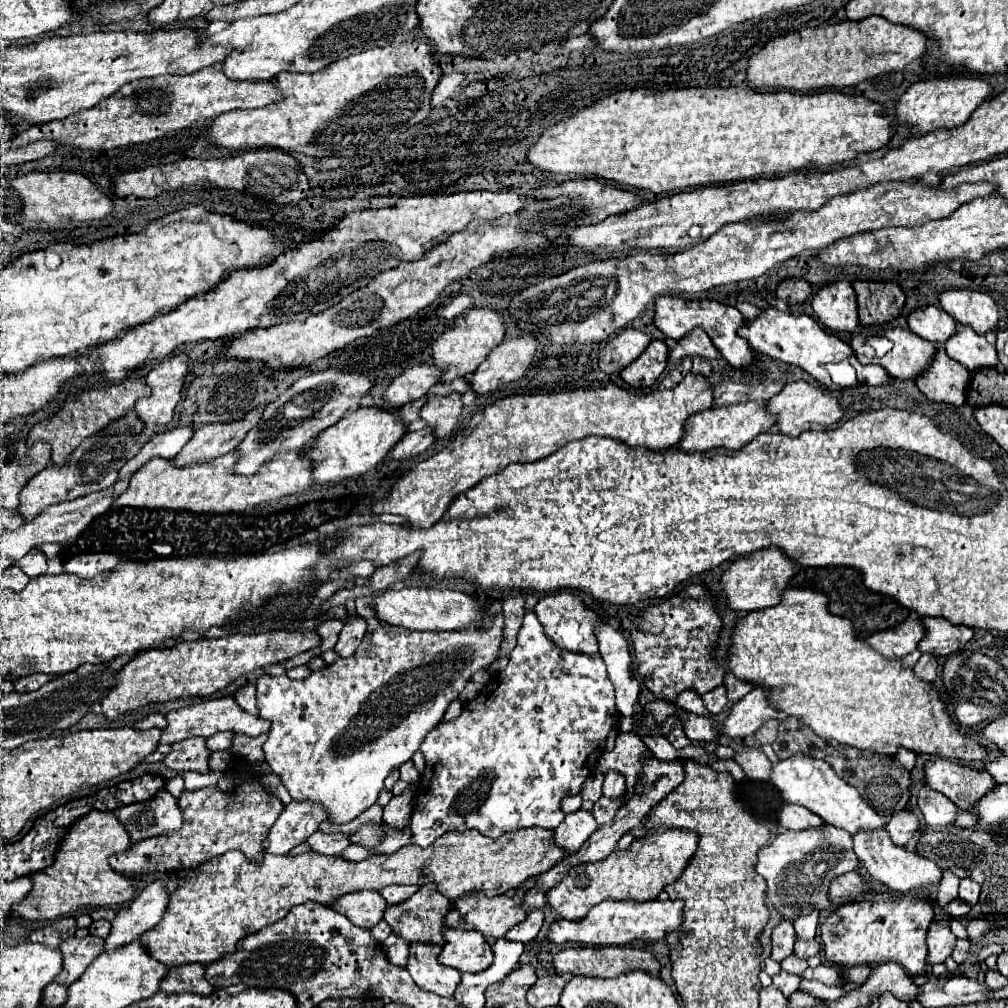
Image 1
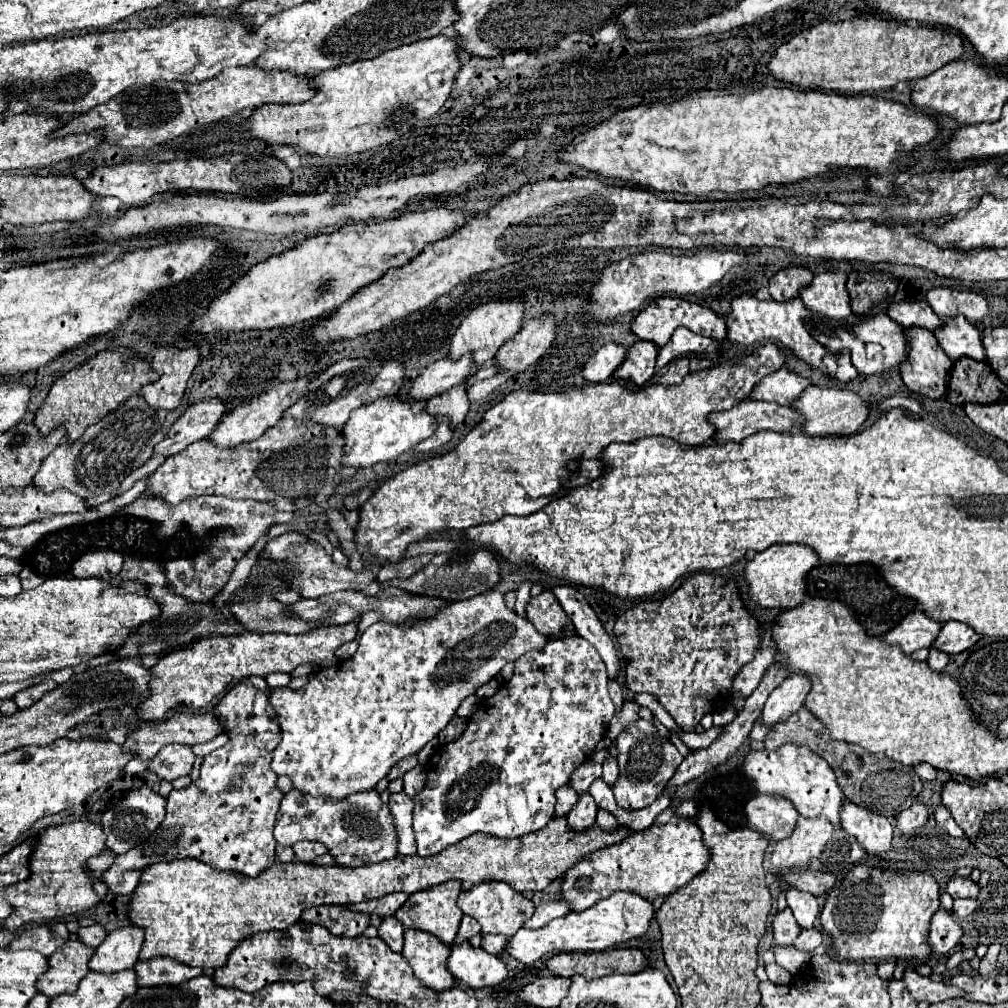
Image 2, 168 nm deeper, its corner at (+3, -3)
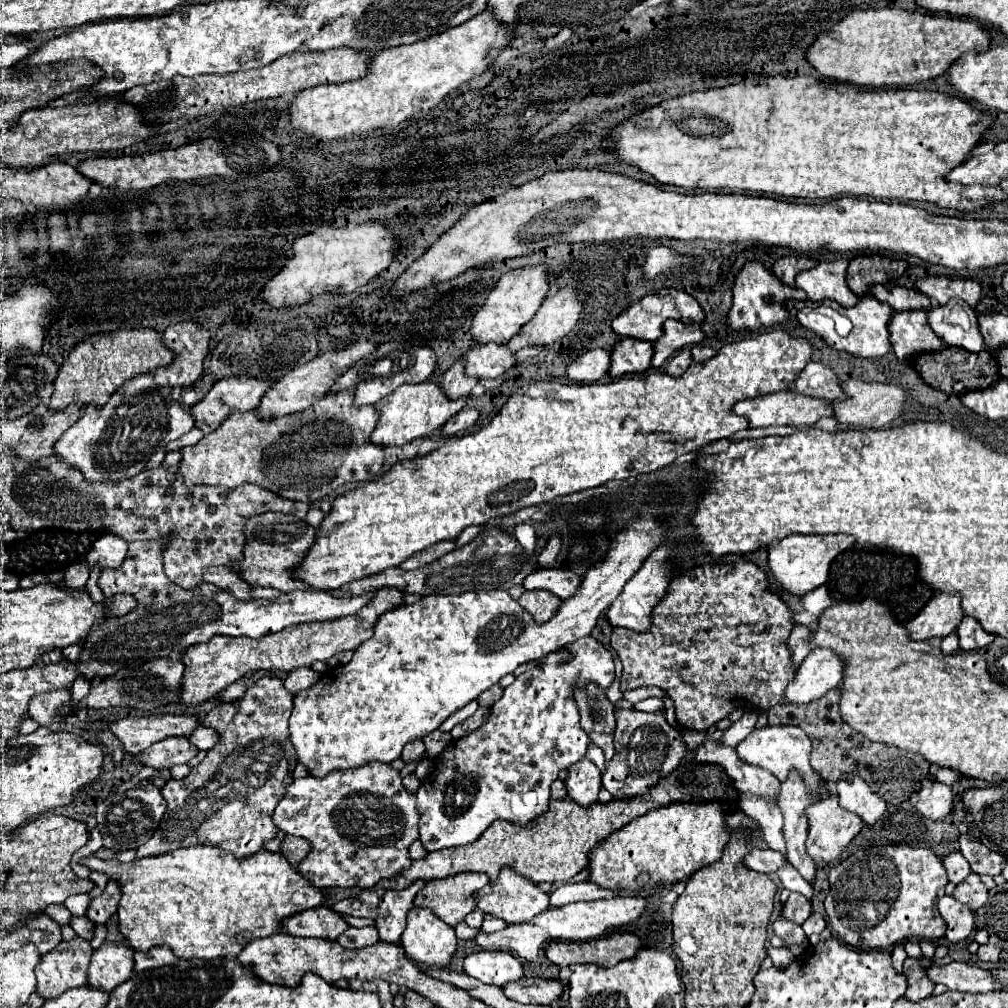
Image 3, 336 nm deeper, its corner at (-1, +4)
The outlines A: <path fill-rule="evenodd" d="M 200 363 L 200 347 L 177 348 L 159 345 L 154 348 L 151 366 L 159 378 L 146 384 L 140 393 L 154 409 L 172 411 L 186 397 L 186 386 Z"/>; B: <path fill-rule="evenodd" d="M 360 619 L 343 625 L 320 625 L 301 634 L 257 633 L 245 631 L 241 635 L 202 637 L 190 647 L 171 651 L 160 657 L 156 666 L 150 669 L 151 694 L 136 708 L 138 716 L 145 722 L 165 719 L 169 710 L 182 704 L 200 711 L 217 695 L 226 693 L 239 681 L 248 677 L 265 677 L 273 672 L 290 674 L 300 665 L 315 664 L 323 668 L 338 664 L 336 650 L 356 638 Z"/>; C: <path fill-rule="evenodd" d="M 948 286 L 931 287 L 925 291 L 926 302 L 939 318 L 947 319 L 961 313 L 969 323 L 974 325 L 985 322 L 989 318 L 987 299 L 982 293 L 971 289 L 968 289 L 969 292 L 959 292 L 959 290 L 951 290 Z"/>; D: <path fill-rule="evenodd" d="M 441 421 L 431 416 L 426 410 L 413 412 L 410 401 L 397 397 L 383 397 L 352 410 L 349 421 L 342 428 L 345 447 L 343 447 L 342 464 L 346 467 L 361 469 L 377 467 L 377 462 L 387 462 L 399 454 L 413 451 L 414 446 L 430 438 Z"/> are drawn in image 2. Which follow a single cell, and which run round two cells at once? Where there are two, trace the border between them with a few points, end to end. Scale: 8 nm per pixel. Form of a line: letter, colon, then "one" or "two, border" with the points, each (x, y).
A: one
B: one
C: one
D: one

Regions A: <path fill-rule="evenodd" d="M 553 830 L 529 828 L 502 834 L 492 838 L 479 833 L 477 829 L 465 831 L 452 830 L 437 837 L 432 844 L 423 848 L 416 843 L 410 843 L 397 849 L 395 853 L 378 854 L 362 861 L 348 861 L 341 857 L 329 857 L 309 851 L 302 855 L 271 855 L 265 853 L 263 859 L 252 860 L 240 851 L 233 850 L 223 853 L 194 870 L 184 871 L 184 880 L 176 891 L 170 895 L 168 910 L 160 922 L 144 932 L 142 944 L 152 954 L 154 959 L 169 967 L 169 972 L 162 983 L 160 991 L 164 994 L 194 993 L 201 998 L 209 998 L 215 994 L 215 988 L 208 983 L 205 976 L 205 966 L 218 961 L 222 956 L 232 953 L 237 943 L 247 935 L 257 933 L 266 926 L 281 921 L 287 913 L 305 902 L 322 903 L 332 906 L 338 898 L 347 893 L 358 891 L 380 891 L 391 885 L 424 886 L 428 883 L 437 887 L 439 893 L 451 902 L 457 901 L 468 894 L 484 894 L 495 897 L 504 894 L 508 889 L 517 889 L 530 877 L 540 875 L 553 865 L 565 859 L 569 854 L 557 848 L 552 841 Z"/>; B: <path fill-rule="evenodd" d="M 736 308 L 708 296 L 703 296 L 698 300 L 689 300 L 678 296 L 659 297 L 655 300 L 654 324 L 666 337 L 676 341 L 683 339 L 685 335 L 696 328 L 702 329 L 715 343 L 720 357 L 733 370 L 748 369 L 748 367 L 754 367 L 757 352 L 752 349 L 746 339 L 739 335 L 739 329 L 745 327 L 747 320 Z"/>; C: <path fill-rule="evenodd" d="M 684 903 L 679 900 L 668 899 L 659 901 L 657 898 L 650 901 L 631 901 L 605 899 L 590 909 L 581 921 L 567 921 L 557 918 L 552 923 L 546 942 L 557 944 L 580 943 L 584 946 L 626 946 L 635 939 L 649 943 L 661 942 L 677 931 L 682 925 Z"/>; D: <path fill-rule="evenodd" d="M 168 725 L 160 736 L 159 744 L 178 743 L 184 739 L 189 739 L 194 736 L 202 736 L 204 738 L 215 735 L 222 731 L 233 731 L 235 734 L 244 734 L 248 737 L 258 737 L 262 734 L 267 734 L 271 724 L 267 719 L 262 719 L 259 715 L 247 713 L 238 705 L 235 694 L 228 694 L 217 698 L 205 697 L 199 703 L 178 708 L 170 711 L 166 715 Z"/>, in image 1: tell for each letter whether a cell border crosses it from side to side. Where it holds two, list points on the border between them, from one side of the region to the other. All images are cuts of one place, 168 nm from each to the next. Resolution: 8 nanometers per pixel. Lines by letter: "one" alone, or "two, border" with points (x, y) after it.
A: two, border (204, 966), (200, 962), (189, 962), (169, 968)
B: one
C: one
D: one

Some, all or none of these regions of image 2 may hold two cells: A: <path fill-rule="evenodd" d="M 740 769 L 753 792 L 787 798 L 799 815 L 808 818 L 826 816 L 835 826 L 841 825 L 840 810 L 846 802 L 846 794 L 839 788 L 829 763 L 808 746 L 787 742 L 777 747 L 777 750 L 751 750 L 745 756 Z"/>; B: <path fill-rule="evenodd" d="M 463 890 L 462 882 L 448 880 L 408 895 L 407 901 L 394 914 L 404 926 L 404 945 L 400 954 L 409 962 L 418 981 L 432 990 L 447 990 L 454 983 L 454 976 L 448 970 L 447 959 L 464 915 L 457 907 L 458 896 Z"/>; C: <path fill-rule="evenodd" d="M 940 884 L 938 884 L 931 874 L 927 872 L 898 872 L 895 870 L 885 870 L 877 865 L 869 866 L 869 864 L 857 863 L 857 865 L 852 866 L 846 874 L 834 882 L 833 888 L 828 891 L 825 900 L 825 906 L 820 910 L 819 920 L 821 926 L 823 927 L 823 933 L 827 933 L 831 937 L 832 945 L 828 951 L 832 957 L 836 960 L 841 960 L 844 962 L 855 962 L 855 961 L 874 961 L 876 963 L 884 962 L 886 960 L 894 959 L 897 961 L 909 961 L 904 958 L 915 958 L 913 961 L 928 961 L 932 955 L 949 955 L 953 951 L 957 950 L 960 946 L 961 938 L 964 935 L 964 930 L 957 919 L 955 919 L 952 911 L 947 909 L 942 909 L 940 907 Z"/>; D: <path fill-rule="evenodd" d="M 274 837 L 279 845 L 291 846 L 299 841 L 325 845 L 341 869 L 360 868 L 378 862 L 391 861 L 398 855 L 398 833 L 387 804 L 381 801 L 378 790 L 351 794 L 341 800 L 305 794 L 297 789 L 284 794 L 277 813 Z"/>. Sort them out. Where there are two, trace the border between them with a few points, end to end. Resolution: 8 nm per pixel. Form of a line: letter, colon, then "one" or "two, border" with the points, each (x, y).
A: one
B: two, border (404, 929), (408, 927), (423, 929), (436, 935), (444, 943), (451, 945)
C: two, border (940, 907), (930, 917), (929, 921), (928, 942), (933, 954)
D: one

